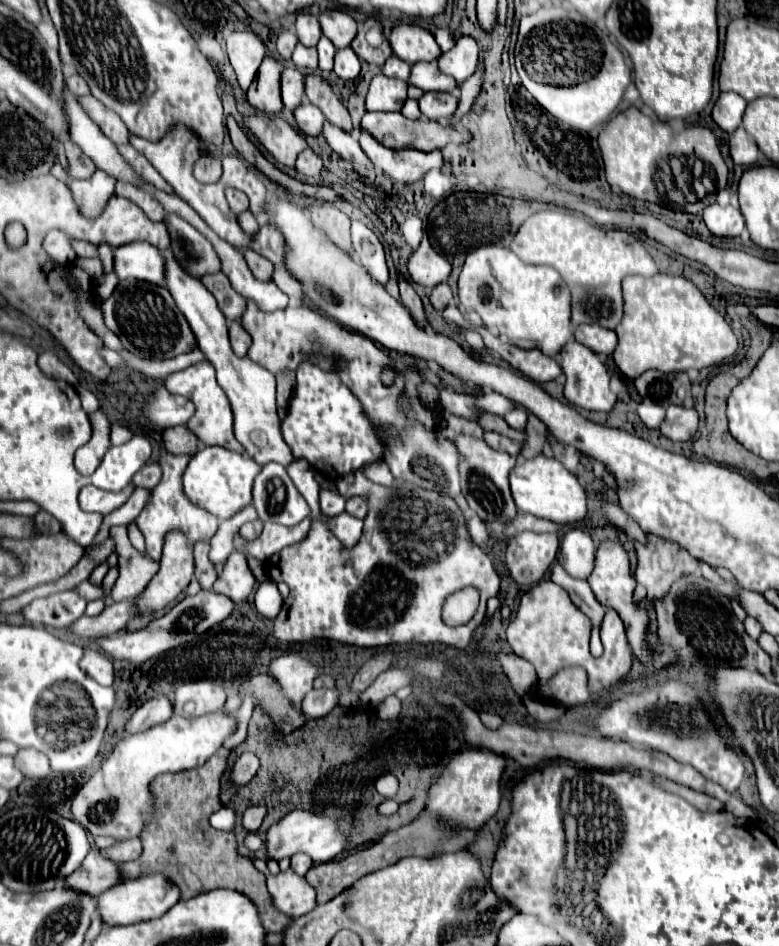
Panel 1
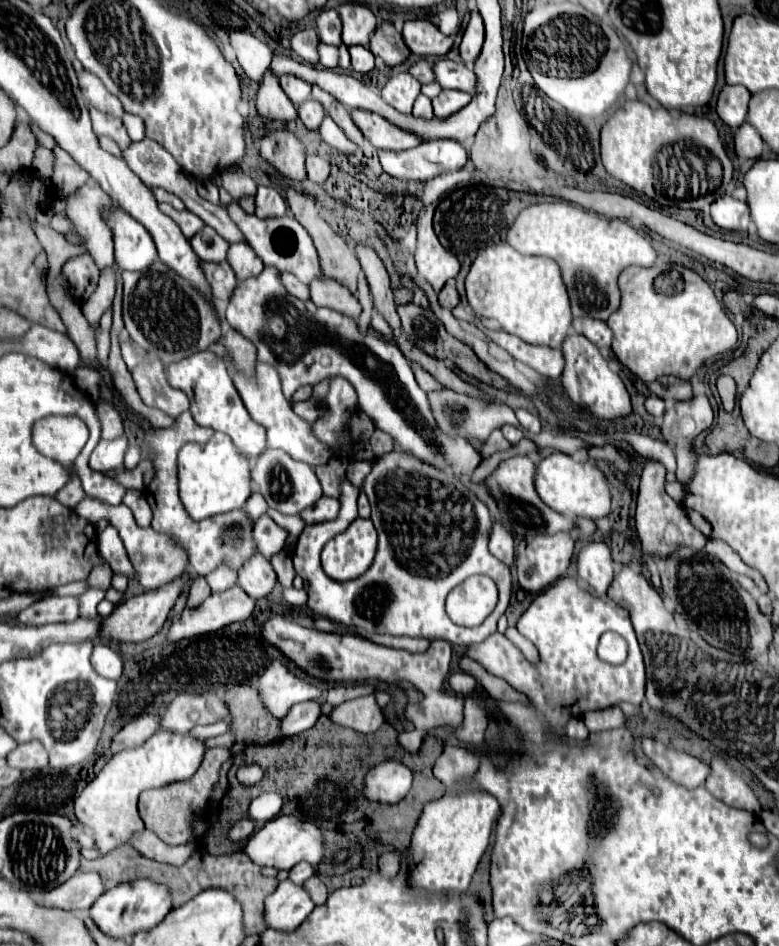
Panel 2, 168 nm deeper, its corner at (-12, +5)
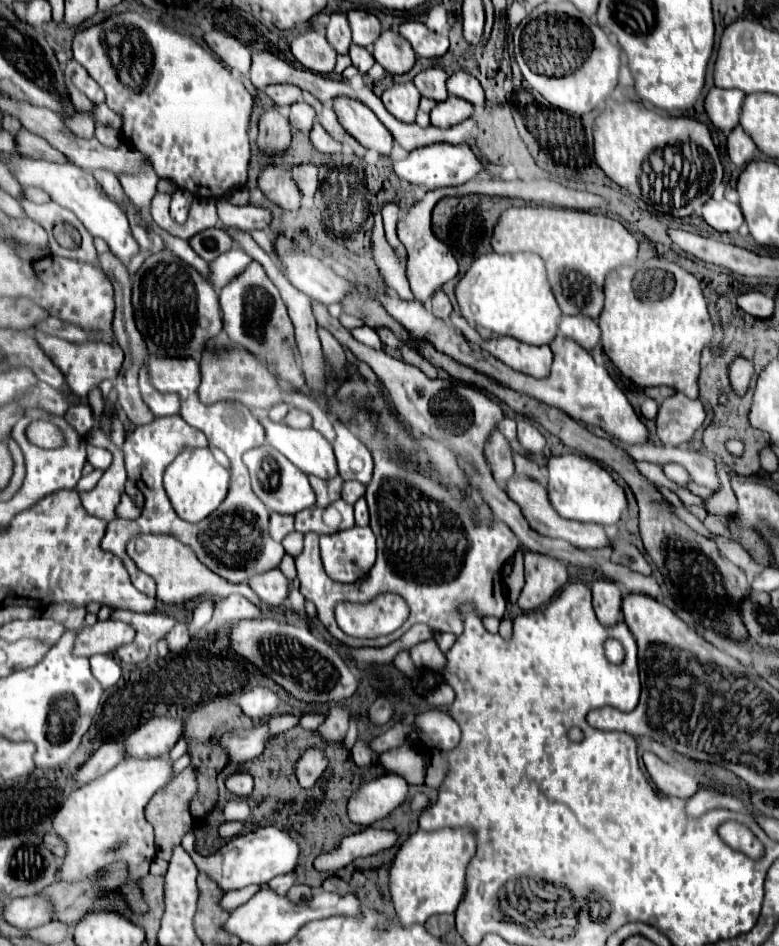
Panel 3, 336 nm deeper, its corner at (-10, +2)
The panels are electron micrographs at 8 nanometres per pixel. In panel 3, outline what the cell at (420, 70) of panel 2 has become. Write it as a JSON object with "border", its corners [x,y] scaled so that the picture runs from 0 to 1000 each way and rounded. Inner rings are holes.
{"border":[[[549,72],[534,78],[531,89],[544,104],[555,104],[557,108],[570,108],[575,104],[573,82],[575,78],[567,72]]]}

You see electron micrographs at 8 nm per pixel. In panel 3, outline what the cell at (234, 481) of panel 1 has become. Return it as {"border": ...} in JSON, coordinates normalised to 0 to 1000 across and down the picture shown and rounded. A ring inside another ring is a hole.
{"border":[[[267,474],[236,476],[211,499],[211,518],[221,531],[226,543],[239,552],[257,552],[275,541],[293,522],[295,499],[285,495]]]}

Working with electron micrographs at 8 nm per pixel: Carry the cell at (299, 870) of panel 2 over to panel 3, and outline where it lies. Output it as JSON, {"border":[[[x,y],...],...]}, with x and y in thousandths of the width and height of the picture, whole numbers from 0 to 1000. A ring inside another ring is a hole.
{"border":[[[372,922],[372,924],[362,924],[362,926],[349,928],[349,930],[344,932],[344,937],[347,937],[352,943],[362,945],[362,947],[367,947],[367,943],[372,941],[375,934],[380,934],[380,924],[377,924],[377,922]]]}

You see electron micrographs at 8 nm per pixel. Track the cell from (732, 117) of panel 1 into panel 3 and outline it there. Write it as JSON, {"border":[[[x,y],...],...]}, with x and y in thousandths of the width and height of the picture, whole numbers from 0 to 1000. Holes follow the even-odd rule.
{"border":[[[911,93],[911,97],[904,104],[904,116],[911,125],[911,129],[935,142],[950,125],[950,114],[958,99],[953,95],[927,95],[927,93]]]}

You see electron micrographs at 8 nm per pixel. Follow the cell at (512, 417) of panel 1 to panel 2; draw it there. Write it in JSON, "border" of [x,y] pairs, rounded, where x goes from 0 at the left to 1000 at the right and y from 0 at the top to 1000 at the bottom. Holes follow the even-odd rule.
{"border":[[[662,432],[662,441],[665,441],[665,445],[668,445],[668,449],[678,456],[678,458],[693,458],[693,451],[696,451],[696,447],[693,447],[693,441],[688,439],[688,437],[680,437],[680,434],[675,434],[675,432]]]}

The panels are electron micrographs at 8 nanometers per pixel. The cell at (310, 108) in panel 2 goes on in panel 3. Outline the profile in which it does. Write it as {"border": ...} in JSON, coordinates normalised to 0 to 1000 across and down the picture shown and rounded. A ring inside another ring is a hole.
{"border":[[[377,108],[372,112],[372,123],[370,123],[372,131],[377,137],[385,137],[385,140],[398,140],[401,131],[403,131],[403,116],[398,110],[393,108]]]}

